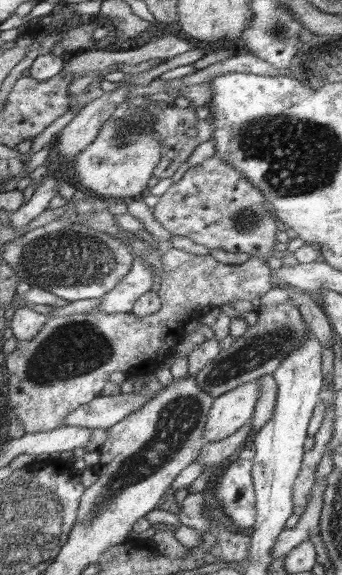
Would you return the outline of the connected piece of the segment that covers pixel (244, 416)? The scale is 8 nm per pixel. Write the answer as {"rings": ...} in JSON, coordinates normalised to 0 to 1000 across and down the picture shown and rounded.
{"rings":[[[754,661],[725,664],[640,689],[608,718],[599,767],[632,769],[684,758],[731,736],[757,696]]]}

